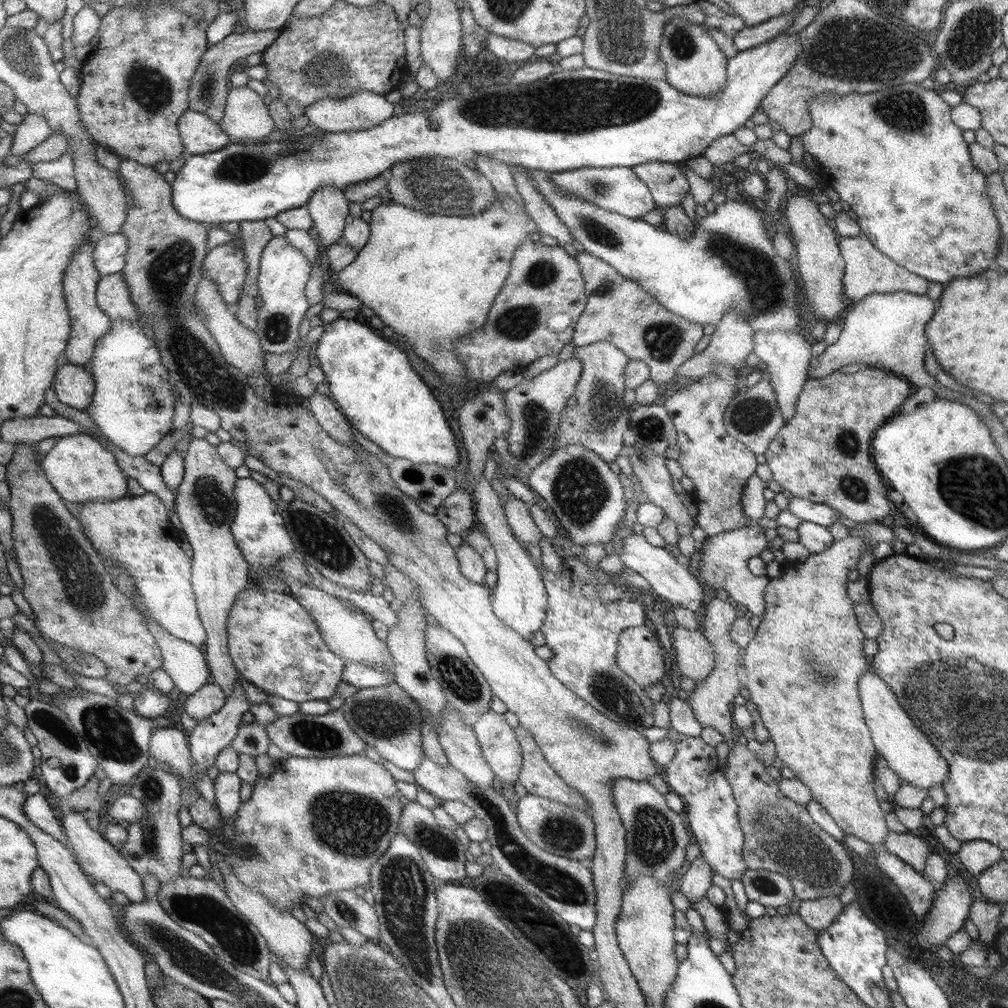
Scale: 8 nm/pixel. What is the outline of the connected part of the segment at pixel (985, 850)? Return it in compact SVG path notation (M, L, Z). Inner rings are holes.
M970 840L962 843L957 856L966 870L978 877L982 871L994 866L1001 859L1001 848L985 840Z

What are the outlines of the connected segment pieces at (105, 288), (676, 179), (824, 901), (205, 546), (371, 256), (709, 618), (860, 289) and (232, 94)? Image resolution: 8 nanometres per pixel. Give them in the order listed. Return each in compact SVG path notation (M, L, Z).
M123 273L103 276L99 286L100 308L113 319L126 319L138 322L140 310L130 303L128 280Z
M649 162L632 166L655 198L656 208L680 204L690 188L684 173L675 163Z
M828 896L803 901L797 914L803 918L806 925L821 932L837 920L837 917L843 912L843 908L838 897Z
M194 438L188 451L183 452L183 458L185 474L177 489L175 508L178 518L182 522L183 531L186 533L194 552L191 582L198 598L199 616L207 631L207 665L214 682L222 688L228 699L232 698L234 684L240 678L239 670L231 658L230 645L228 644L228 615L231 614L232 607L235 606L236 595L240 594L240 591L243 591L248 585L249 573L251 572L251 568L249 568L248 562L244 559L244 554L240 551L240 546L236 544L235 536L231 532L232 520L235 518L236 504L238 503L234 494L238 478L234 469L224 465L219 456L218 448L209 444L205 439Z
M498 197L498 201L494 202L490 208L486 208L484 212L478 212L478 214L472 217L444 216L436 213L426 213L424 211L408 208L407 205L398 202L388 202L388 204L379 205L372 211L370 228L371 238L366 246L358 251L358 255L349 266L346 266L340 272L336 272L336 280L338 281L336 284L346 293L351 293L352 296L359 297L359 299L363 301L364 306L372 308L374 314L379 316L384 324L394 329L396 337L401 336L403 342L410 343L414 352L420 356L420 358L424 358L448 384L458 386L458 388L460 388L461 384L466 385L470 378L468 378L468 374L466 374L466 368L462 366L462 362L460 362L458 356L456 356L454 343L458 343L458 337L472 333L476 331L476 329L480 329L480 326L484 327L488 310L490 310L490 306L492 306L492 302L494 302L494 296L500 294L500 291L504 288L504 283L508 280L508 275L511 274L512 257L516 254L516 247L520 246L520 243L524 243L524 241L531 240L530 233L537 232L535 221L532 220L531 215L524 206L518 206L512 198Z
M711 592L705 602L704 612L701 617L702 632L708 638L708 642L712 644L712 648L715 649L715 665L712 672L704 680L696 683L696 688L689 694L688 704L702 728L716 727L716 730L722 733L724 738L731 741L732 712L730 712L730 704L732 704L734 696L739 696L738 660L742 656L740 650L738 650L738 645L732 641L732 637L728 633L737 618L736 609L733 601L724 601Z
M863 233L854 238L841 237L840 248L842 249L843 258L846 261L844 293L848 295L848 298L859 301L873 293L890 294L892 292L927 294L928 284L930 284L928 279L910 272L892 260L891 257L880 252L879 249L872 244L868 236Z
M247 86L231 88L225 102L226 110L224 111L224 117L218 123L220 128L228 134L228 138L230 138L232 143L262 140L262 138L266 138L276 128L263 99L264 97L260 97L256 92L247 88Z

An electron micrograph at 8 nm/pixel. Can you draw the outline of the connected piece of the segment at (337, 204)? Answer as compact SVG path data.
M322 186L312 194L307 209L313 220L313 228L318 231L321 248L328 248L343 238L349 212L348 198L344 190L334 186Z

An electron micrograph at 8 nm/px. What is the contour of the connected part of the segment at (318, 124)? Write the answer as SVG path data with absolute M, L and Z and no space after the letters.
M364 90L357 91L353 96L345 100L328 98L309 104L304 109L303 115L308 118L308 129L316 129L325 132L342 132L372 128L384 120L392 117L394 105L386 100L384 95L373 94Z

